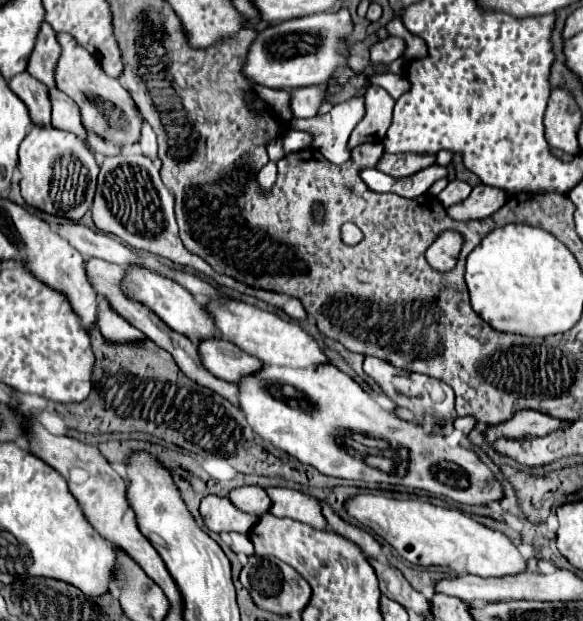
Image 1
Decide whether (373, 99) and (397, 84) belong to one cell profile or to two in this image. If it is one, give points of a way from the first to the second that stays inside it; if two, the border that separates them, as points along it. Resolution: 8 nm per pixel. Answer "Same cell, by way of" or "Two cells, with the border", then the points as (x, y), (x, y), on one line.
Two cells, with the border (368, 85), (383, 87), (383, 89), (385, 89), (385, 91), (388, 91), (389, 95), (391, 95), (391, 97), (395, 101)

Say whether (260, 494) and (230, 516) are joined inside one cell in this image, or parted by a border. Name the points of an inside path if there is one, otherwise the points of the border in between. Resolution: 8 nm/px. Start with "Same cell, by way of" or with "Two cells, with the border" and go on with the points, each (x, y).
Two cells, with the border (228, 497), (228, 499), (230, 499), (230, 501), (238, 509), (240, 509), (240, 511), (246, 513), (253, 513), (254, 515), (259, 516)

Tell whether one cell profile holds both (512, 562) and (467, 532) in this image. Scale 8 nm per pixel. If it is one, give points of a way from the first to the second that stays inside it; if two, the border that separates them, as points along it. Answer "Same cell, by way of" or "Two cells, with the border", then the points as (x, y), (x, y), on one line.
Same cell, by way of (492, 543)

